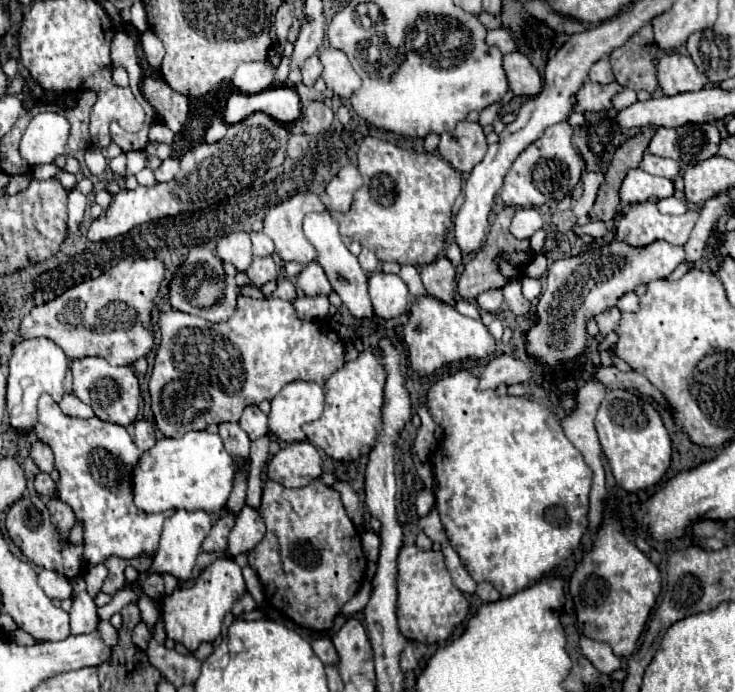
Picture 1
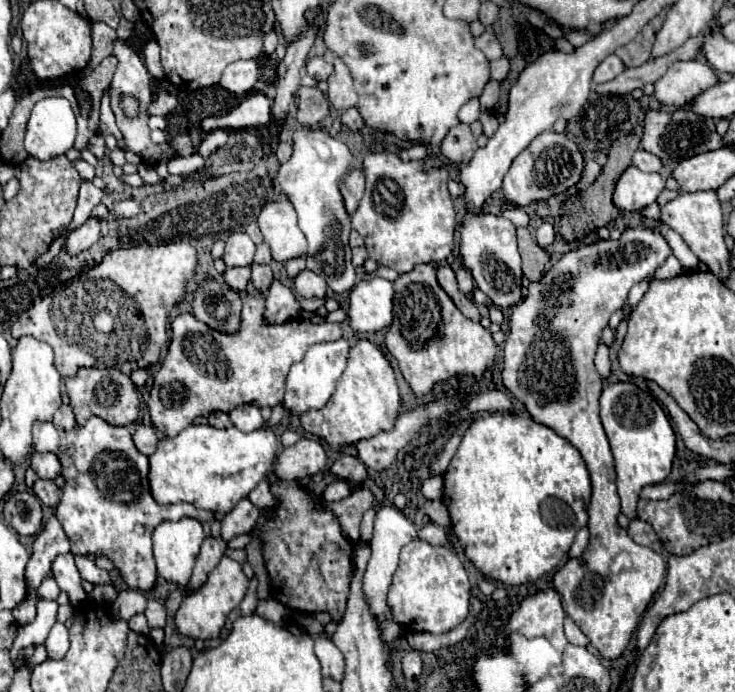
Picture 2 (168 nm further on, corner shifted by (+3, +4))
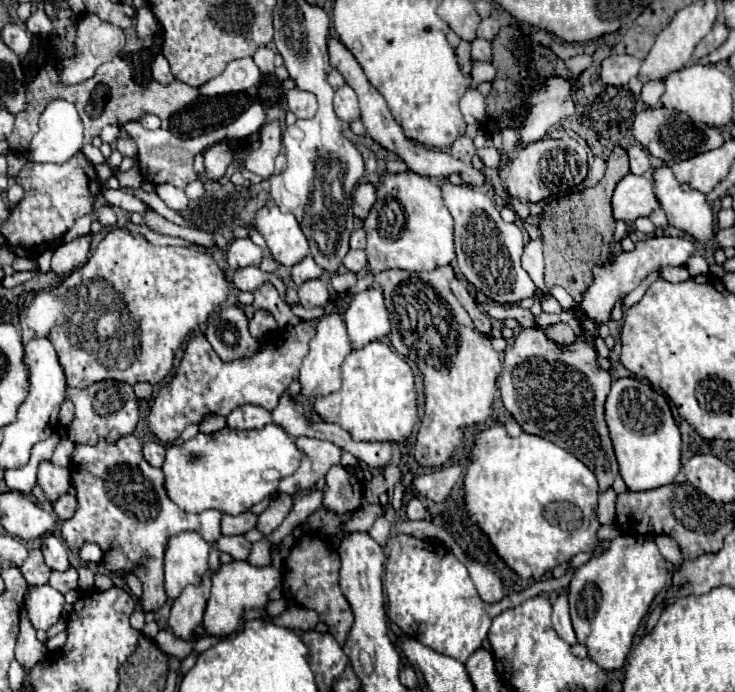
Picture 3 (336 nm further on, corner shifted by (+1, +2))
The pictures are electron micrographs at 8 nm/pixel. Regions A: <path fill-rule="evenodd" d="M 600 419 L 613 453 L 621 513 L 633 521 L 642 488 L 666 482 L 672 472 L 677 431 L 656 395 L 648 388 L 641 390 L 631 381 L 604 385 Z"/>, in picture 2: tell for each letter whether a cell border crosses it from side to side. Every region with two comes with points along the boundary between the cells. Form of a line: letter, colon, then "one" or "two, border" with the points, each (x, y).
A: one

